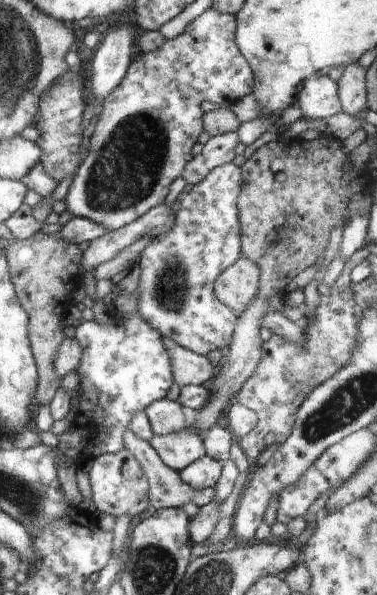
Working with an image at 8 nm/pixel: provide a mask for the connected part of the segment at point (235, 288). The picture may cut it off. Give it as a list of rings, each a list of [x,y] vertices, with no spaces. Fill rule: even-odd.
[[[241,255],[230,267],[220,273],[214,284],[214,293],[220,303],[227,305],[242,317],[246,307],[254,301],[260,287],[260,269],[247,256]]]

